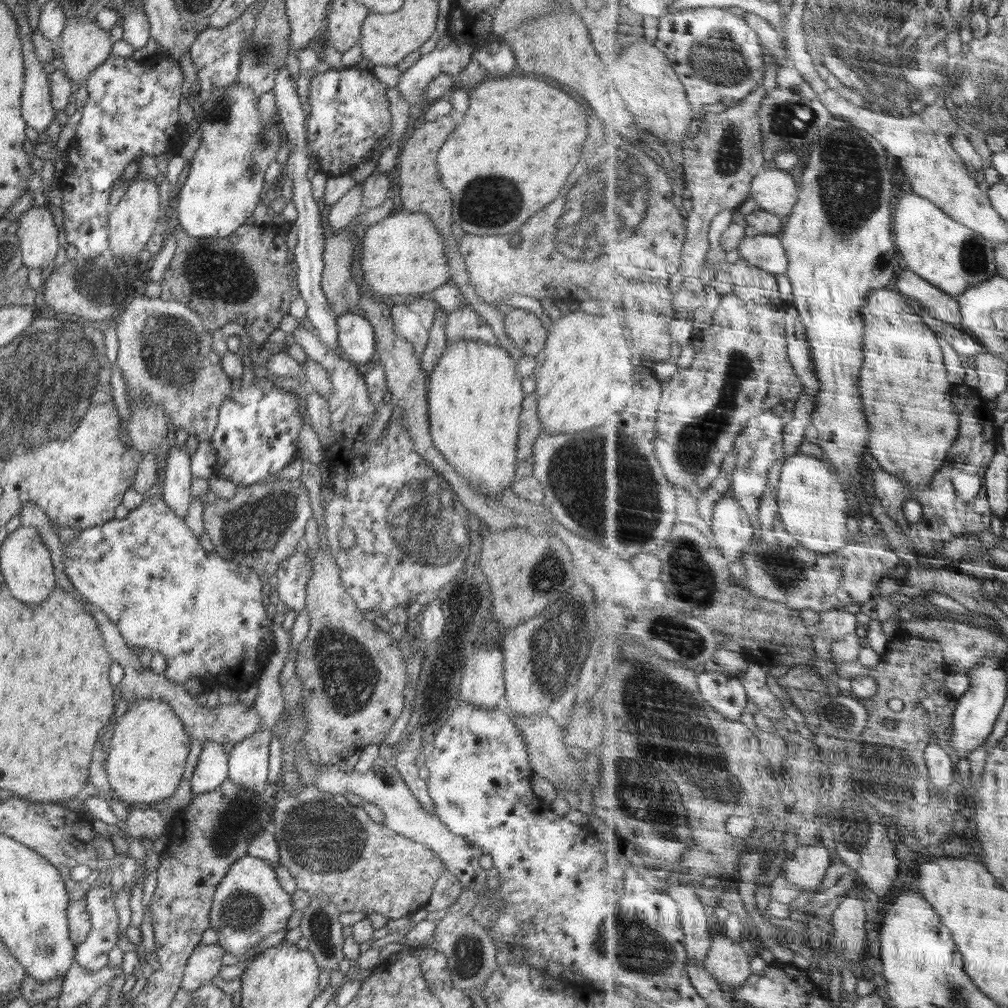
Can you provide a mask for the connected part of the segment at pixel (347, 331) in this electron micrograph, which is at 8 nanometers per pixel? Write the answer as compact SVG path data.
M346 313L335 319L342 356L354 364L366 364L374 356L376 346L371 322L354 313Z

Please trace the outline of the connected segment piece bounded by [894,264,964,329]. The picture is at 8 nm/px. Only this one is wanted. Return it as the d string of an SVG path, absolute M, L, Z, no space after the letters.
M905 264L894 288L920 301L936 318L964 329L959 297L938 288Z

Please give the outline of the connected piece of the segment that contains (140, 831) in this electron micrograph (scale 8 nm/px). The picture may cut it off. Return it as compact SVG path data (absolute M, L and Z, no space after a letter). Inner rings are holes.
M153 808L130 809L124 823L128 824L126 832L140 842L142 838L149 838L153 842L160 840L160 837L166 834L166 828L169 827L169 822L162 819L160 813Z

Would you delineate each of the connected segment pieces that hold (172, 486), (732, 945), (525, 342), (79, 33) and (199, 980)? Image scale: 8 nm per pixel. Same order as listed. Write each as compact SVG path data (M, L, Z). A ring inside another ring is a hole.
M176 444L166 456L164 503L180 518L188 512L192 495L191 456Z
M717 936L712 950L705 960L708 972L725 989L739 989L748 984L753 976L752 961L741 942L734 942L728 936Z
M511 308L504 314L506 334L523 355L536 356L546 342L548 328L533 311Z
M86 18L67 20L60 38L59 55L66 65L65 74L79 86L112 54L110 32L102 30L97 22L90 22Z
M217 944L198 945L184 968L184 977L179 989L191 994L202 986L213 984L212 980L214 982L215 978L219 978L224 954L225 951Z

